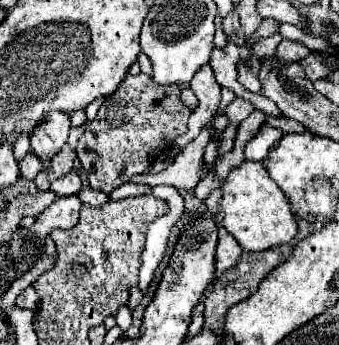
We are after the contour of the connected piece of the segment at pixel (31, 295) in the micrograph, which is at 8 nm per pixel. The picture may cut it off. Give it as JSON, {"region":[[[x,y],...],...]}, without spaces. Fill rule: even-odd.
{"region":[[[26,287],[26,289],[18,295],[16,305],[18,305],[18,307],[24,307],[24,309],[38,311],[38,293],[36,293],[32,287]]]}

